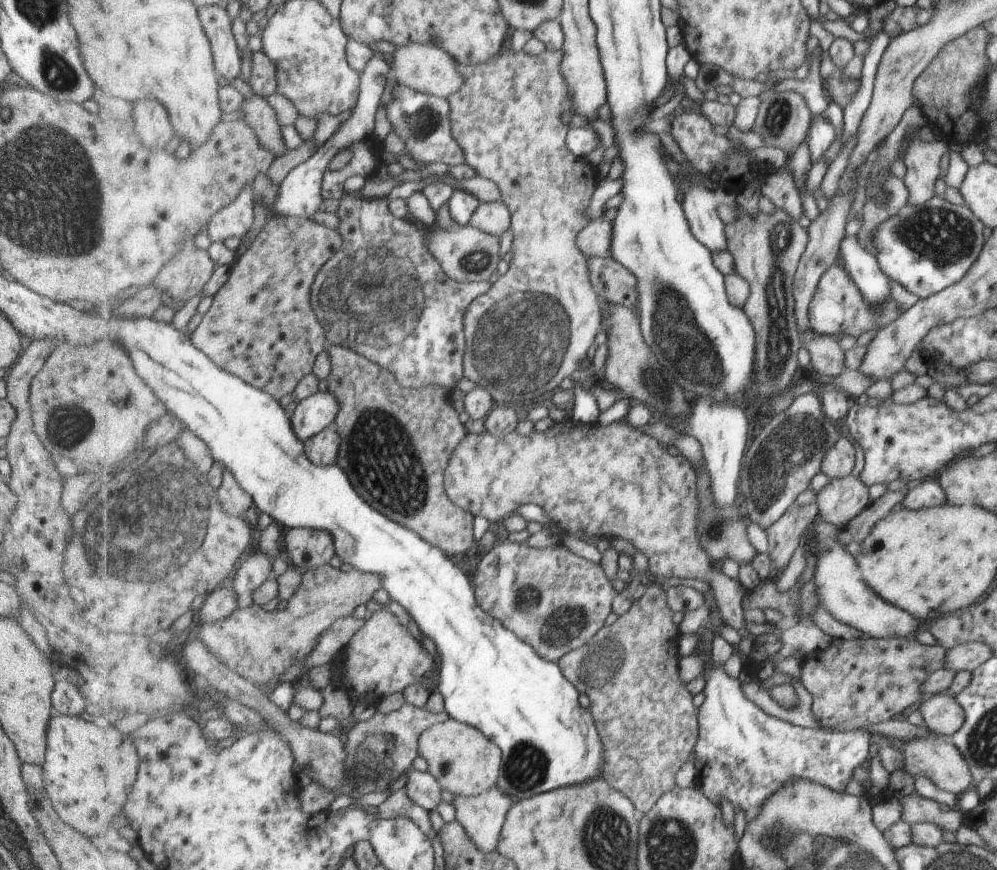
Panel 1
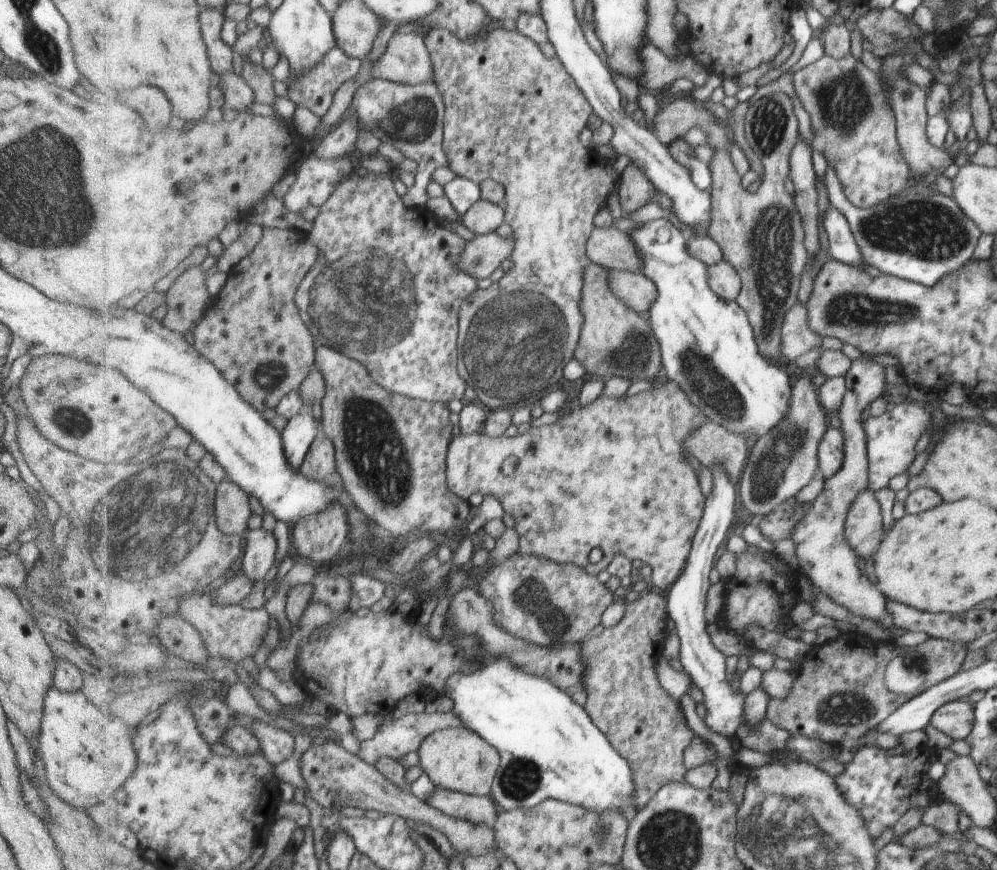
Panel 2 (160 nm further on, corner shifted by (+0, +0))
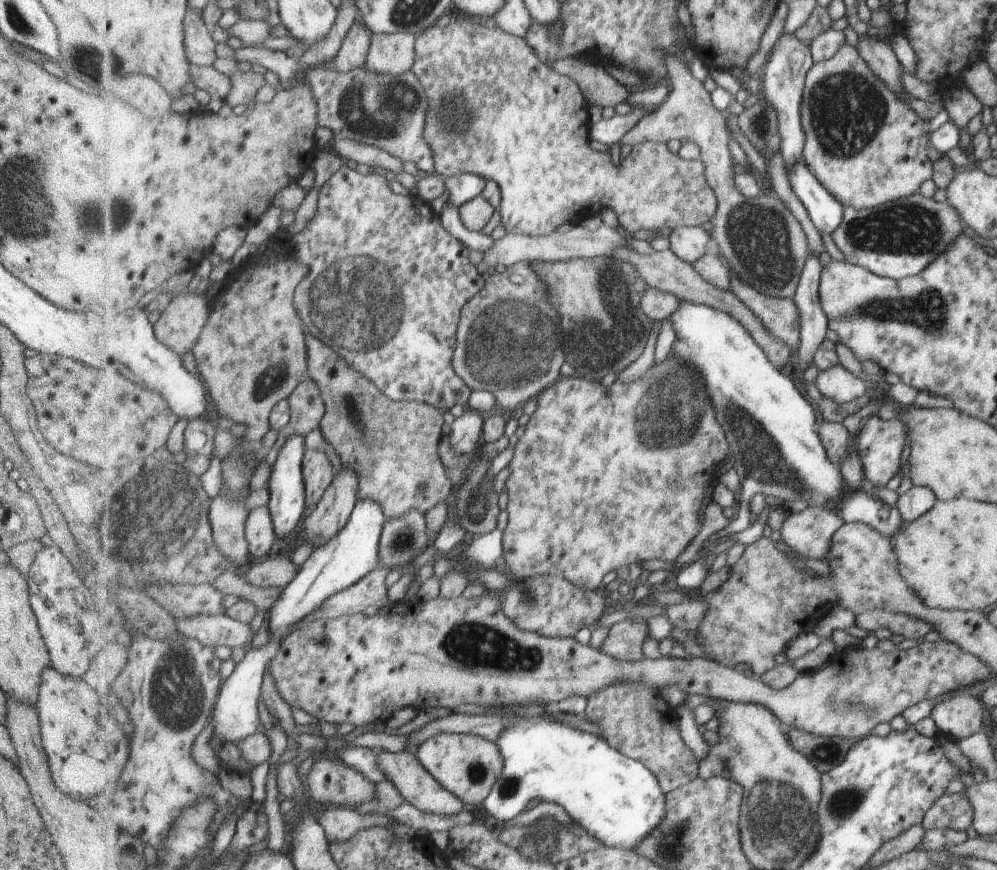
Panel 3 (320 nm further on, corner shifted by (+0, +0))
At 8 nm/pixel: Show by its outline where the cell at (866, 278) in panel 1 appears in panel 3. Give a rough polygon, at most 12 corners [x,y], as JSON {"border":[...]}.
{"border":[[802,159],[786,179],[817,232],[833,234],[843,204]]}

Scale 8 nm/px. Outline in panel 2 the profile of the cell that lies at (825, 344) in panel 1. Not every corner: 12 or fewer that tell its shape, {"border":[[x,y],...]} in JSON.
{"border":[[793,304],[781,324],[779,352],[786,361],[821,340],[806,325],[806,310]]}

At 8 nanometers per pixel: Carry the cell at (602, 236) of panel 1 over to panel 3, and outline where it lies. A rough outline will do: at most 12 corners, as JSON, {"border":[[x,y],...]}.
{"border":[[672,251],[609,258],[633,264],[648,285],[740,319],[776,366],[791,350],[728,290],[705,281]]}

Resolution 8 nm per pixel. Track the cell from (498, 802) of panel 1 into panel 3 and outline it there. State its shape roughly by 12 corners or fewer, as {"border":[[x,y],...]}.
{"border":[[378,750],[379,768],[423,813],[457,814],[449,792],[414,752]]}

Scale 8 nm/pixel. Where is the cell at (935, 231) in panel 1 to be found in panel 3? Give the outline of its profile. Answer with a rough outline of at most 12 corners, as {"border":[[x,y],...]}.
{"border":[[917,191],[845,207],[844,262],[893,280],[921,274],[963,234],[947,202]]}

